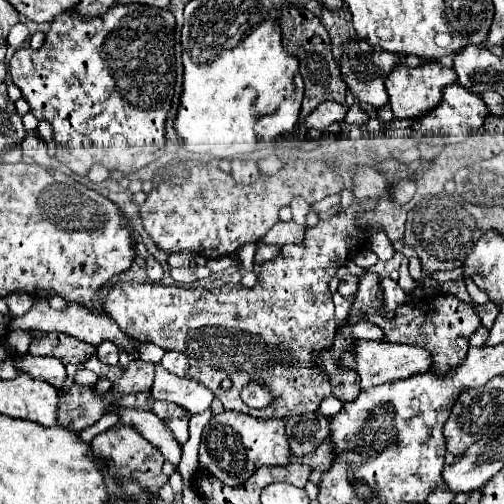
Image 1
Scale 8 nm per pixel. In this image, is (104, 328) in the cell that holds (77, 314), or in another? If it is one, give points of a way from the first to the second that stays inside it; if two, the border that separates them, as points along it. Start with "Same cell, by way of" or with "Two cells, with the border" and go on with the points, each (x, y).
Same cell, by way of (91, 322)

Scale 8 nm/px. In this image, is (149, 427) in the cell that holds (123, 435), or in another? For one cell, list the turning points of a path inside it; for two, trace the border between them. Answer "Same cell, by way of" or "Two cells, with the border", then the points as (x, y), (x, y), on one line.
Two cells, with the border (120, 423), (133, 427), (139, 434), (142, 434), (146, 441), (149, 441), (161, 452), (162, 457), (166, 461)

